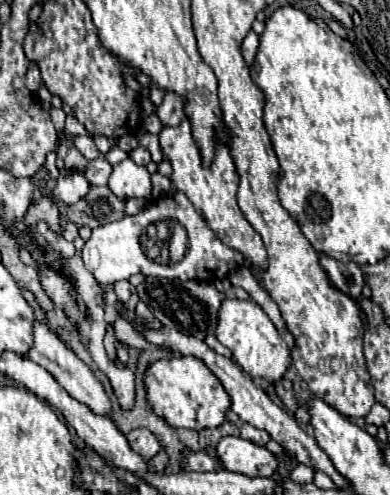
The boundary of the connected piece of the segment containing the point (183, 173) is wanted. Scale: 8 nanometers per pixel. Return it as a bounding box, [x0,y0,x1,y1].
[160,118,266,266]

